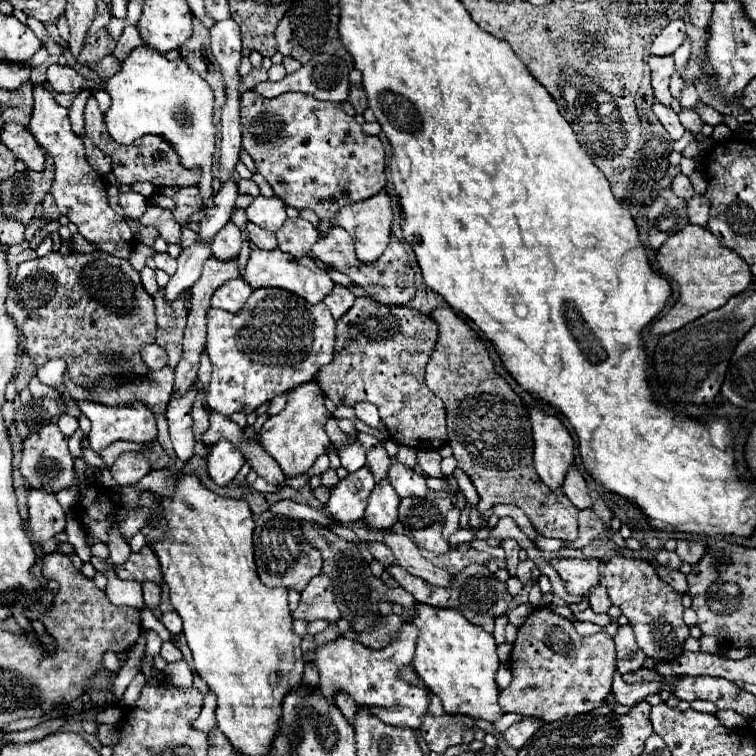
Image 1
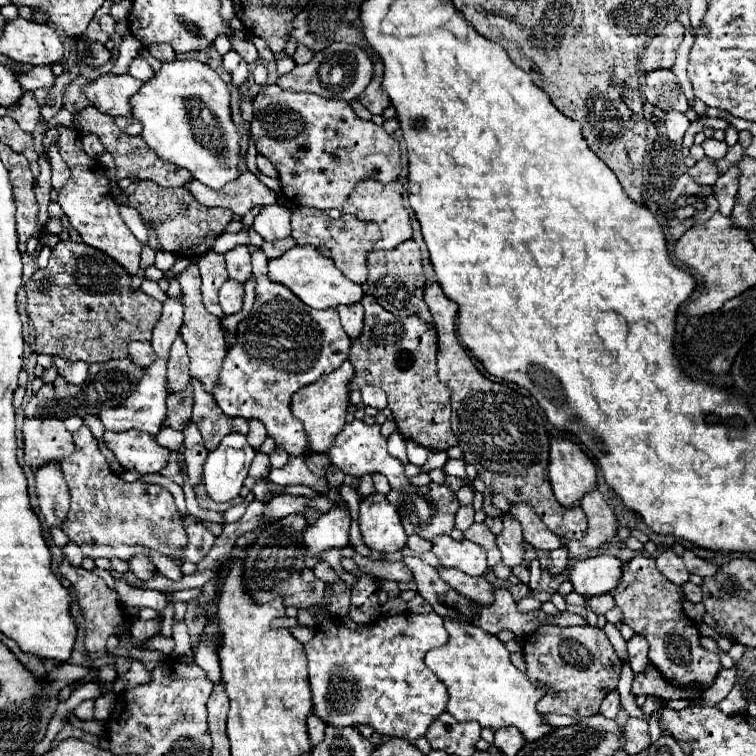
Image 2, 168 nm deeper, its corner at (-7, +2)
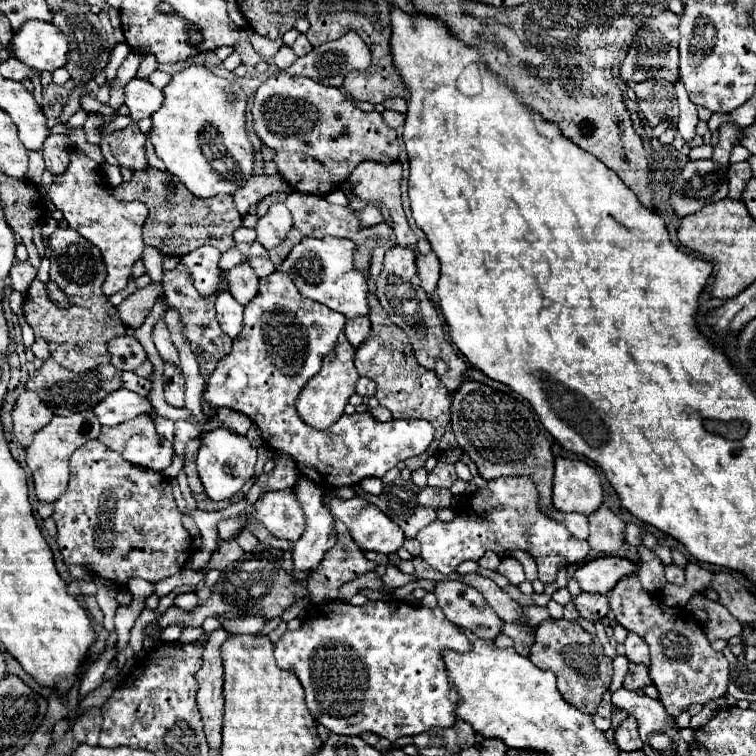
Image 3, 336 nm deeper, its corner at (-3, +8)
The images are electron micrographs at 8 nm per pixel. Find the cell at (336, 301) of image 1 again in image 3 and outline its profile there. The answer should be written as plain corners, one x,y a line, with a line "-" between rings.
354,318
354,320
346,320
344,326
344,334
348,338
348,342
358,348
364,340
368,340
370,336
370,320
368,318

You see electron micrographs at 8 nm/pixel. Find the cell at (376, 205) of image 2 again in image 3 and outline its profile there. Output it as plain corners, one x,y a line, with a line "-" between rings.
366,160
354,168
350,174
350,190
360,200
370,202
382,202
390,210
392,216
392,228
396,232
400,246
414,246
418,242
414,230
410,228
406,214
402,210
400,202
400,180
402,180
402,164
400,162
374,162

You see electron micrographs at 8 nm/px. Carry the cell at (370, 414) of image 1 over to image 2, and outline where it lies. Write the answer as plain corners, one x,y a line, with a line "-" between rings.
364,386
362,388
362,404
364,406
372,406
376,410
384,410
386,408
386,396
376,386

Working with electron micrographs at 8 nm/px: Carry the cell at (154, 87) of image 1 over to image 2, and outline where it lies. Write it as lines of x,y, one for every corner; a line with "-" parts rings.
172,60
162,62
160,70
154,72
150,80
146,80
140,90
130,98
130,122
142,124
142,140
156,150
162,160
168,160
176,166
182,166
192,172
196,180
210,186
212,190
224,188
230,180
238,176
238,142
240,134
230,118
230,94
228,86
222,82
222,78
206,64
198,60

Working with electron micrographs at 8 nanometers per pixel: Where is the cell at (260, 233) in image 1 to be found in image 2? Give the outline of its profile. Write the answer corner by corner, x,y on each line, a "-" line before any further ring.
284,238
284,240
276,240
276,242
264,242
262,244
262,252
268,256
268,258
278,258
284,254
284,250
296,246
296,242
292,238

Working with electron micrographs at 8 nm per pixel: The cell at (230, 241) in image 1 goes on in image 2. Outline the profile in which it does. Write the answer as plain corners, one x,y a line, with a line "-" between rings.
240,244
240,246
232,248
232,250
228,250
224,254
224,260
226,260
226,270
228,270
230,278
234,278
238,282
246,282
252,276
248,246

